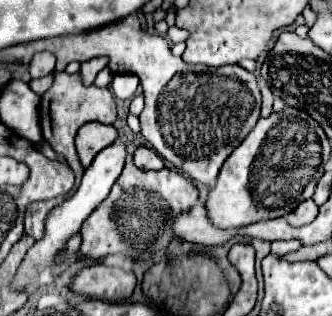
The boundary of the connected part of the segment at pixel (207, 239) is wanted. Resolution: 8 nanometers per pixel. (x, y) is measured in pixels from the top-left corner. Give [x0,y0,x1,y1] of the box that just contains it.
[173,204,237,246]

